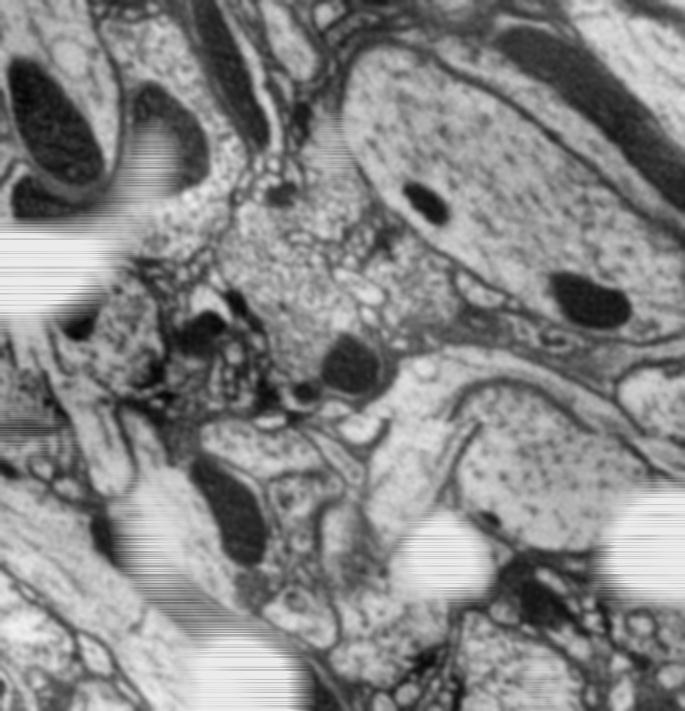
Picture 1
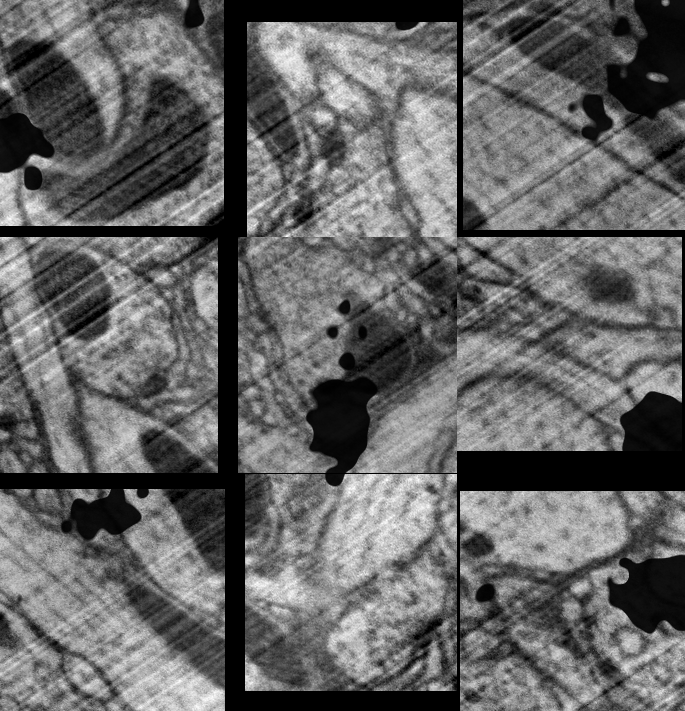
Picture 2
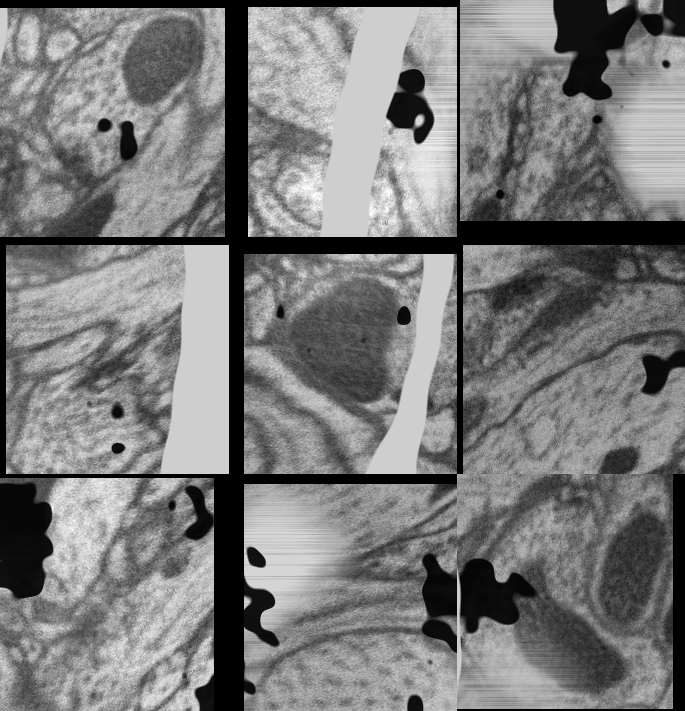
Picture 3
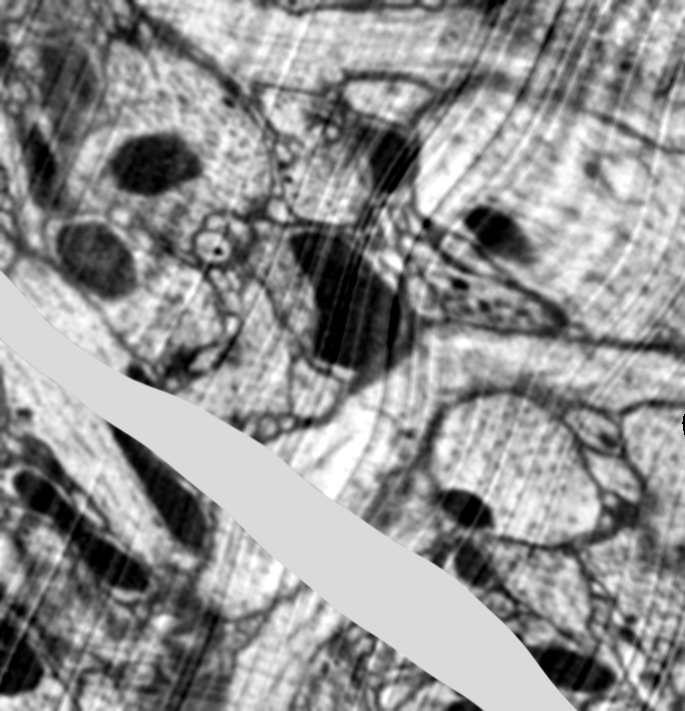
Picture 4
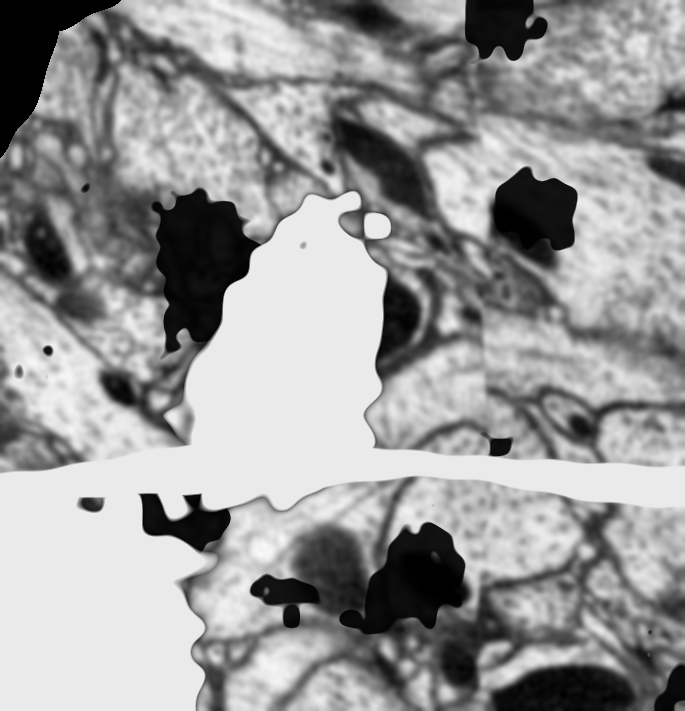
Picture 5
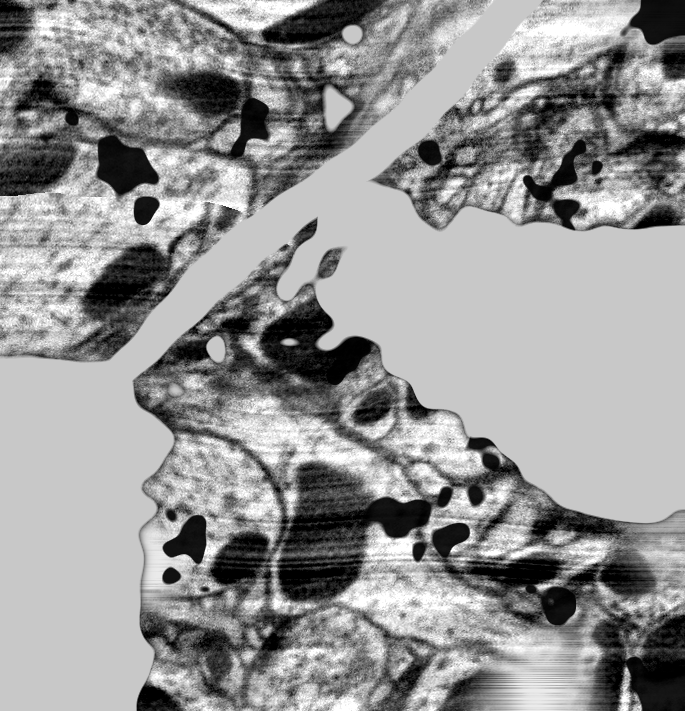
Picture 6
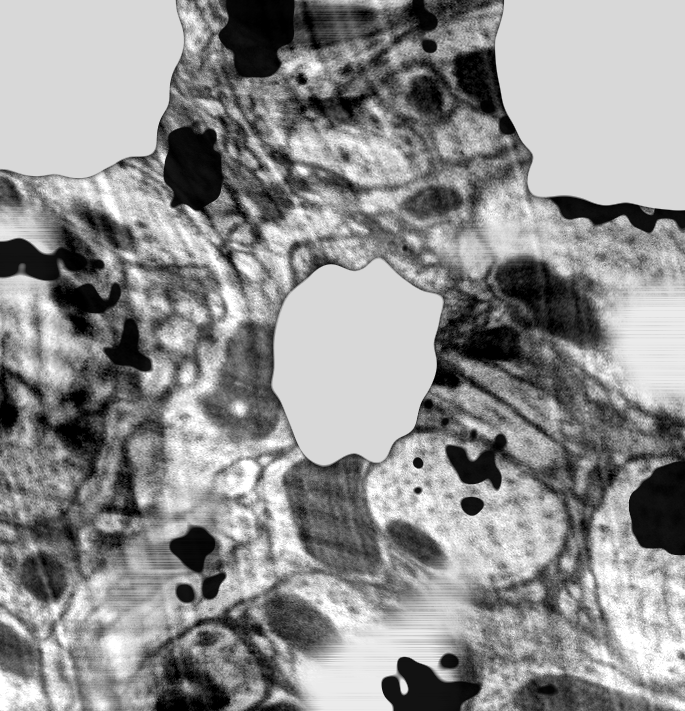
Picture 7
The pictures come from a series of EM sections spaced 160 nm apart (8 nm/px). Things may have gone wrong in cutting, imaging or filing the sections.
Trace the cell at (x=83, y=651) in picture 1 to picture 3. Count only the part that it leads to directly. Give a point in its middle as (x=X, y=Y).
(x=160, y=683)

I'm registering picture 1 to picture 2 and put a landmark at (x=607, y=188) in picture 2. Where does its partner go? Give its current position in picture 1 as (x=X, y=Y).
(x=586, y=194)

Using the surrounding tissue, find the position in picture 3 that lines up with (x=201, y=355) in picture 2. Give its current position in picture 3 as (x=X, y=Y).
(x=32, y=134)

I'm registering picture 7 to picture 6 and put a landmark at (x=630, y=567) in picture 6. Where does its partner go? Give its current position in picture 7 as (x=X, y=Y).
(x=44, y=555)

